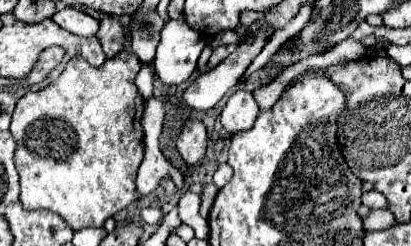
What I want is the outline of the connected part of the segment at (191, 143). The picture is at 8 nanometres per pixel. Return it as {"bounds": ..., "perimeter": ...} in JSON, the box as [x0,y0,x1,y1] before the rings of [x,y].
{"bounds":[176,118,208,164],"perimeter":[[[186,118],[182,122],[182,130],[176,140],[178,154],[184,158],[186,164],[196,164],[204,156],[206,146],[208,146],[208,138],[206,138],[204,124],[200,120]]]}

